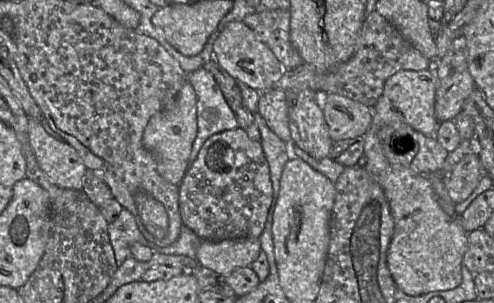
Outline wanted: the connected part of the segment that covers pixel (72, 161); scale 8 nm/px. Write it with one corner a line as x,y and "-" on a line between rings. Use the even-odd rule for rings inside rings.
29,118
28,135
37,163
53,184
68,189
82,190
87,170
77,151
67,142
46,133
41,121

